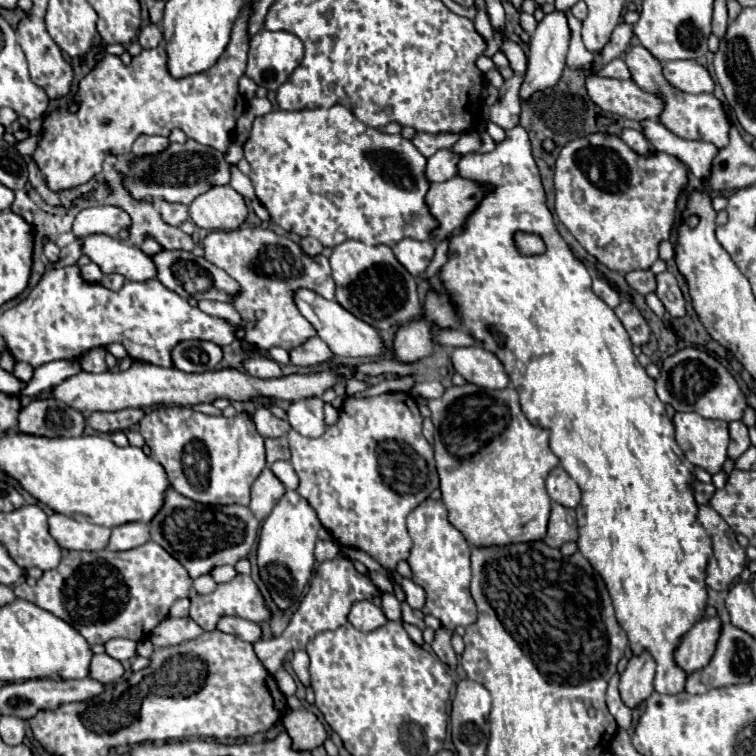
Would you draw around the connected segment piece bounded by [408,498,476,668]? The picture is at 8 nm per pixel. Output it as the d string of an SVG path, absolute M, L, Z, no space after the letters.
M424 500L418 508L414 508L408 516L408 532L414 542L408 564L412 568L412 580L426 590L426 606L424 614L432 614L442 622L442 628L436 630L436 640L432 642L432 650L436 656L456 668L458 656L452 650L450 636L454 634L456 626L470 626L476 622L476 604L468 592L470 584L470 546L466 538L450 524L448 510L442 500Z

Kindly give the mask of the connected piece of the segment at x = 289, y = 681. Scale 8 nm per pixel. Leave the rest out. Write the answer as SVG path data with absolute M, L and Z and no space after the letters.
M280 668L276 674L273 676L283 694L286 697L292 696L296 693L297 685L293 677L284 670Z

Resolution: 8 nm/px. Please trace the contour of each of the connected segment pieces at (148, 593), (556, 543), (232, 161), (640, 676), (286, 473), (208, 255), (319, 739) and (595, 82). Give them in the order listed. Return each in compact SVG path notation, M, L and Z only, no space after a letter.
M150 540L126 552L112 552L112 550L68 552L62 558L58 568L42 574L36 586L30 588L28 584L16 584L14 594L16 598L30 600L42 610L48 610L54 616L68 622L70 626L74 626L88 640L88 644L106 644L112 638L128 638L134 642L144 640L168 616L170 606L178 598L188 596L190 586L192 586L192 580L186 568L176 558L172 558L164 548L160 548L156 542Z
M552 502L552 514L550 514L548 532L544 536L544 542L552 548L560 548L564 542L570 542L576 538L578 538L578 530L576 530L574 512Z
M230 144L228 150L224 152L224 158L230 166L236 166L242 160L242 146L240 144Z
M648 652L630 658L624 674L620 676L620 696L628 708L636 708L654 692L654 670L656 662Z
M280 460L280 462L274 462L270 468L272 468L272 472L278 476L278 480L280 480L288 490L296 490L296 488L298 488L298 476L296 476L296 472L294 472L294 468L292 468L290 462Z
M238 228L232 232L210 232L204 242L204 258L214 266L226 270L240 286L242 292L232 302L240 316L250 322L244 340L260 350L280 346L284 350L296 348L304 340L312 338L316 330L294 306L292 292L296 288L310 288L320 296L334 298L334 280L330 276L330 264L320 254L316 258L302 252L292 240L274 234L270 228Z
M290 710L282 722L294 750L314 750L328 738L326 728L310 710Z
M586 76L586 88L594 104L630 120L658 120L664 100L658 94L644 92L634 80L614 80L602 76Z

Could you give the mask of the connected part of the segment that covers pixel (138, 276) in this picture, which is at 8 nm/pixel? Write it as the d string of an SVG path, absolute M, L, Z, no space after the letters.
M104 234L84 238L84 254L100 266L104 274L122 274L126 280L146 282L156 278L156 266L140 248L128 246Z

